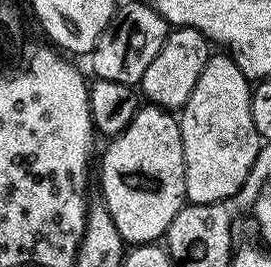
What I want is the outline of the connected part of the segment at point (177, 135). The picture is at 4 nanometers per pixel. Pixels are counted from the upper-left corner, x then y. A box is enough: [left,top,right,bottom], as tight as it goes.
[101,104,186,244]

